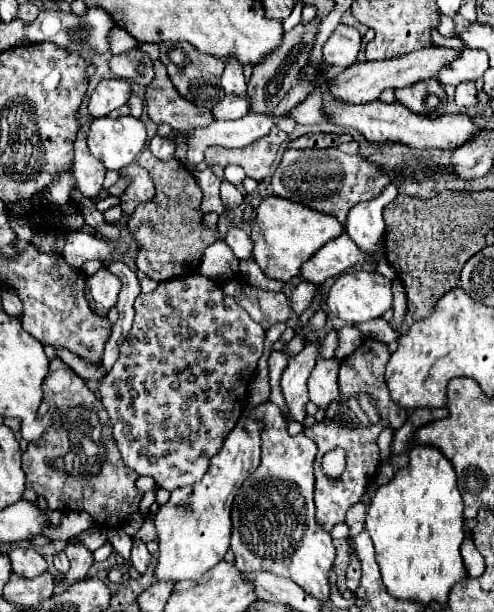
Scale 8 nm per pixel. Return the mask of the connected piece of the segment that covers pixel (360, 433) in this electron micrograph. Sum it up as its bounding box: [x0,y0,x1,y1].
[303,337,405,531]

